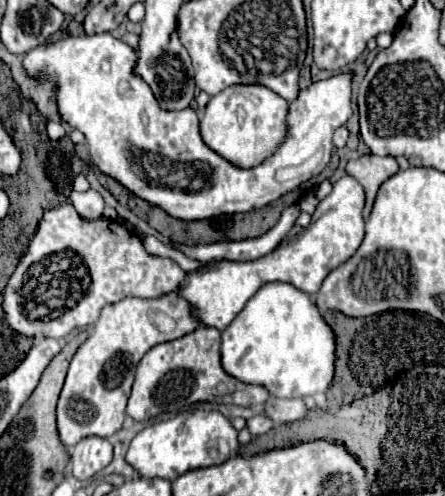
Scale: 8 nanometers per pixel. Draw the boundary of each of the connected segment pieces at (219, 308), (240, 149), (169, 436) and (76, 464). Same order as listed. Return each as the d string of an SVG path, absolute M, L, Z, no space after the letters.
M343 176L339 182L335 182L333 192L319 202L317 210L313 212L311 224L295 240L277 246L273 252L253 262L221 260L211 262L197 272L189 272L189 284L181 290L181 296L195 306L197 316L203 320L205 326L225 330L245 308L247 300L267 282L289 282L307 294L317 294L325 276L333 268L349 260L363 242L363 204L365 194L361 184L351 176Z
M233 84L207 102L201 118L201 136L209 148L229 162L243 168L257 166L281 144L287 130L287 106L289 104L281 96L269 92L269 88L261 84Z
M191 410L181 412L171 420L155 422L143 428L127 450L125 460L143 476L143 478L167 478L175 480L181 474L193 468L205 468L225 462L237 450L237 430L221 412Z
M89 436L83 438L73 450L71 450L71 462L73 462L73 476L79 480L89 480L97 472L101 472L113 458L113 446L107 438Z

